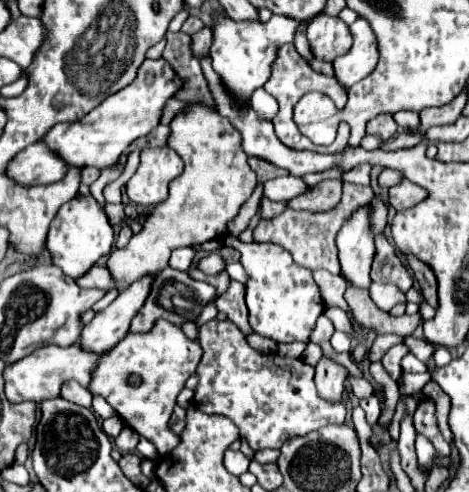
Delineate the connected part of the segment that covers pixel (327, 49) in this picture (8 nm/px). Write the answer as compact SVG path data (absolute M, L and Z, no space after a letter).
M318 13L306 27L306 37L312 45L312 53L316 59L334 61L344 55L352 45L352 35L348 33L348 25L340 17L330 17L326 13Z

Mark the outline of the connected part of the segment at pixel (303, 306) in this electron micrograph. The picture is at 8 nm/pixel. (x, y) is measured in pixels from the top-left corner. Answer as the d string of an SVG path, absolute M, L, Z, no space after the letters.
M228 235L224 237L224 244L242 253L240 263L248 273L244 287L252 329L278 343L308 343L316 319L324 313L324 301L320 287L312 279L312 271L296 265L286 249L272 243L243 243Z

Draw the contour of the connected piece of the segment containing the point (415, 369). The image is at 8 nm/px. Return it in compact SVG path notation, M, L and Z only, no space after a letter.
M412 353L406 355L401 362L402 369L409 373L424 373L427 372L427 367Z

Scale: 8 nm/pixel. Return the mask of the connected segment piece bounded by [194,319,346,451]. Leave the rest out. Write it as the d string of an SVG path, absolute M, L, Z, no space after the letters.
M212 319L200 325L200 345L204 355L196 369L196 409L202 413L218 413L234 421L240 435L248 439L254 451L266 447L280 449L288 437L302 437L324 425L344 423L344 403L328 403L318 397L314 387L314 367L302 359L254 351L232 321Z

